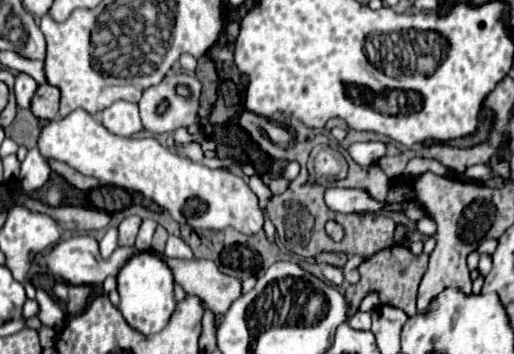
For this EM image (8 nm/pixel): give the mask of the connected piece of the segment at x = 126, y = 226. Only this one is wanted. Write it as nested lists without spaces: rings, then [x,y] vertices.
[[[131,215],[121,221],[121,225],[119,225],[119,245],[121,247],[135,243],[139,225],[141,225],[141,217],[137,217],[137,215]]]

